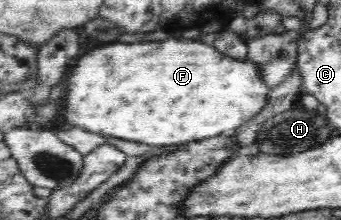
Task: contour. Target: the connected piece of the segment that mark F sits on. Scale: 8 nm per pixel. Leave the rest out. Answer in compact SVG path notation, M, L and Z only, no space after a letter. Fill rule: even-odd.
M162 40L162 42L136 42L136 44L108 44L104 48L94 48L82 55L74 68L68 74L66 80L66 88L64 88L64 120L76 128L100 134L106 139L126 140L130 143L147 144L152 147L170 146L170 144L187 145L190 142L198 142L204 138L212 138L212 136L220 136L224 130L232 130L238 128L240 124L244 124L246 120L250 120L254 114L260 112L260 108L266 102L266 96L269 95L268 87L264 85L256 66L248 61L234 62L230 58L224 58L222 54L218 54L212 45L200 44L200 42L188 42L188 40Z

